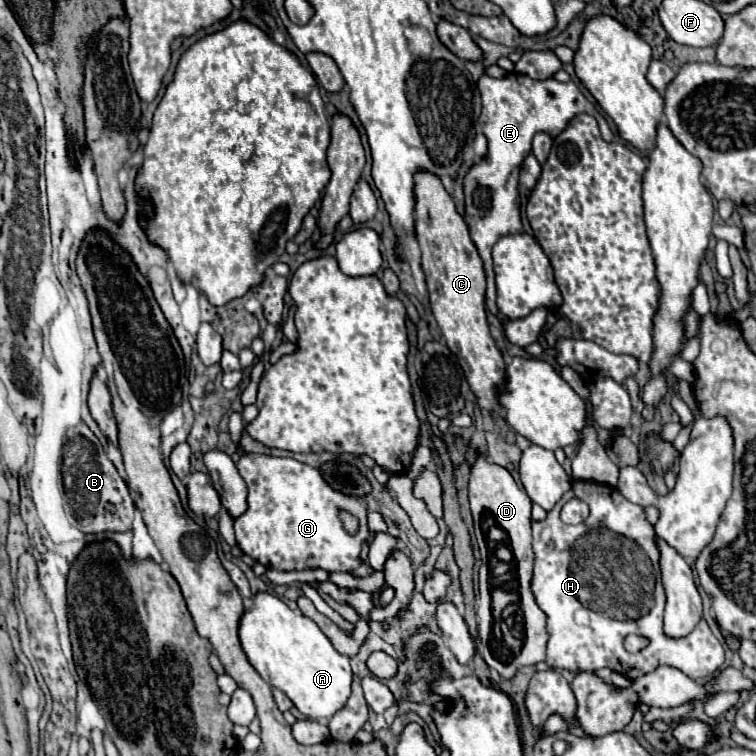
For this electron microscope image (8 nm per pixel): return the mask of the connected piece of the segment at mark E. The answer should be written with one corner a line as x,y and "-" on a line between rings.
483,74
479,78
479,92
483,100
483,112
479,118
481,132
487,136
489,152
487,156
475,164
469,174
463,180
465,190
465,222
469,226
471,240
475,242
479,256
483,260
483,268
487,274
487,308
497,316
499,310
495,306
493,296
493,266
489,266
491,260
491,248
499,240
499,236
523,232
521,218
519,218
519,192
517,192
517,176
523,158
531,152
531,140
537,132
547,132
553,138
559,136
567,128
567,124
581,112
591,114
601,130
603,140
611,142
613,132
609,130
607,120
601,116
601,112
583,96
583,92
577,88
575,82
557,82
553,78
549,80
533,80
525,74
507,74
505,78
491,78

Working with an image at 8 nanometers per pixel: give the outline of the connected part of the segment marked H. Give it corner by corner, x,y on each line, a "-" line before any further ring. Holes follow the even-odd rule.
575,480
573,488
565,492
565,496
555,504
555,508
547,514
543,522
533,522
533,550
535,550
535,570
531,590
539,608
547,614
547,660
545,664
553,670
597,670
611,668
627,676
629,680
637,680
647,672
653,672
657,666
673,666
693,680
707,680
713,676
725,662
725,652
721,642
713,636
707,622
701,620
699,626
681,640
667,638
663,632
663,608
665,608
665,592
659,570
659,548
655,542
655,530
647,520
647,512
643,506
631,504
623,494
607,484
597,484
589,480
-
571,498
583,498
591,514
579,526
563,524
559,512
563,504
-
579,612
585,612
581,618
-
627,634
641,634
649,638
649,646
637,654
625,650
623,640

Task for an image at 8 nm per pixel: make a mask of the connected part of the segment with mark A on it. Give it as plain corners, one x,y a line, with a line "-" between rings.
259,592
253,602
255,608
243,614
239,626
239,638
249,662
265,682
285,692
303,716
311,720
329,720
347,704
351,694
350,658
333,648
311,618
287,608
277,596

